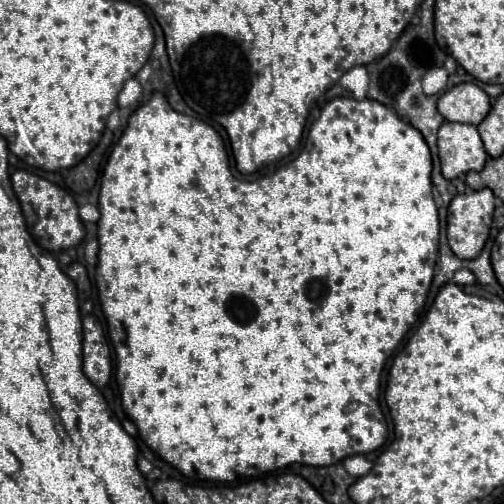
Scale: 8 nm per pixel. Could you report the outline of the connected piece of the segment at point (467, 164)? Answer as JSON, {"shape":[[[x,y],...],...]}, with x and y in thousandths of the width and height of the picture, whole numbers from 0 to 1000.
{"shape":[[[879,242],[871,254],[871,317],[883,353],[907,353],[935,337],[954,337],[966,321],[966,302],[950,262],[935,246]]]}

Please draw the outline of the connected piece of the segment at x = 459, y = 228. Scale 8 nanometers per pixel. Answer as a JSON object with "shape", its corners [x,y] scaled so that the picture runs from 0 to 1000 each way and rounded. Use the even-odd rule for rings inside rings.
{"shape":[[[970,373],[931,377],[923,385],[907,385],[895,397],[891,429],[887,429],[887,472],[891,472],[895,496],[903,500],[907,512],[935,516],[935,512],[950,508],[950,500],[958,496],[958,488],[962,488],[962,480],[970,472],[978,413],[982,413],[982,389],[978,389],[978,381]]]}

